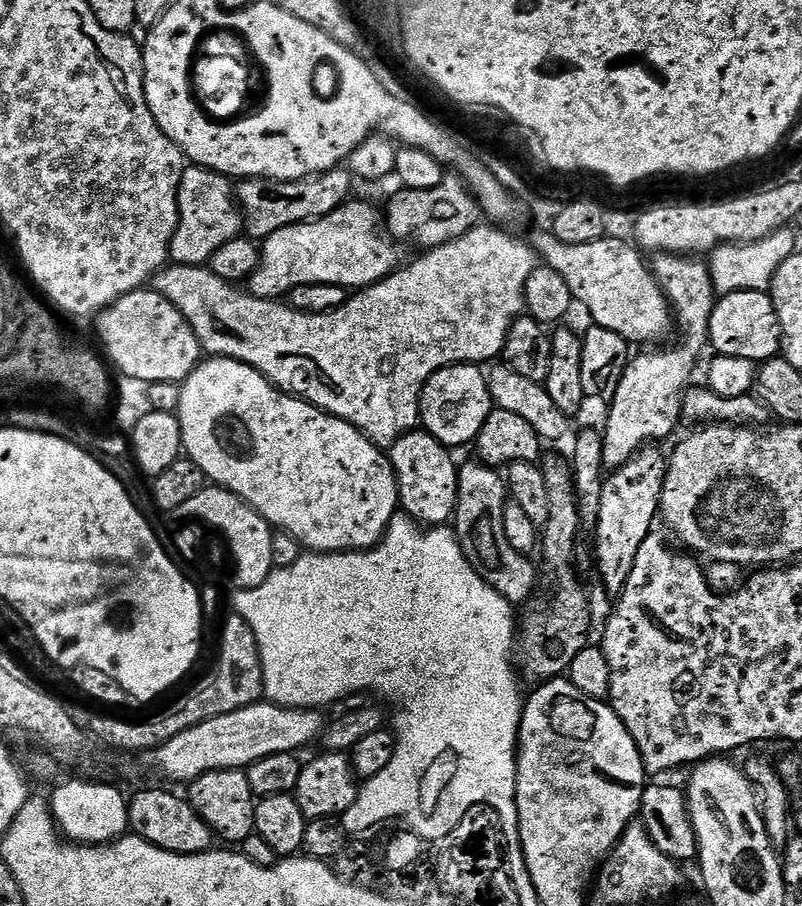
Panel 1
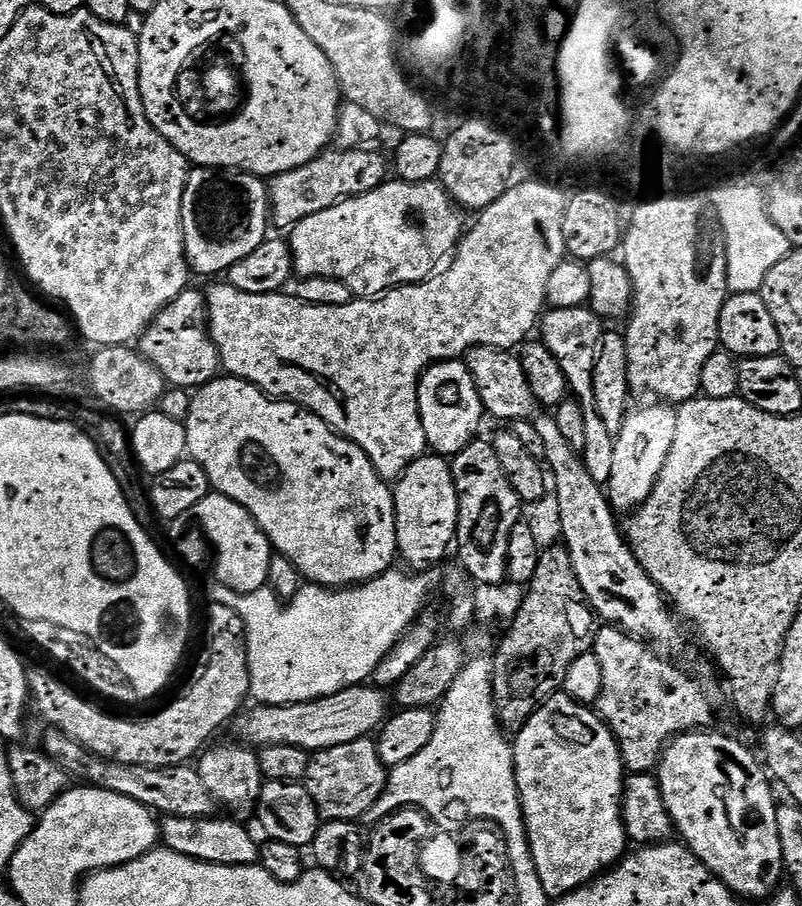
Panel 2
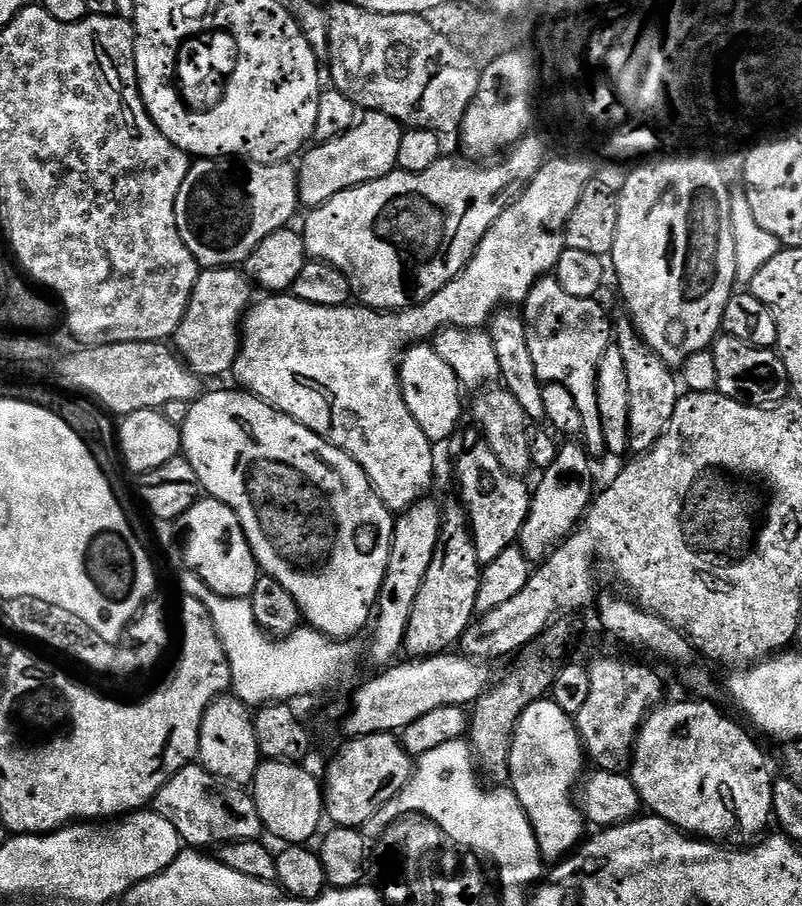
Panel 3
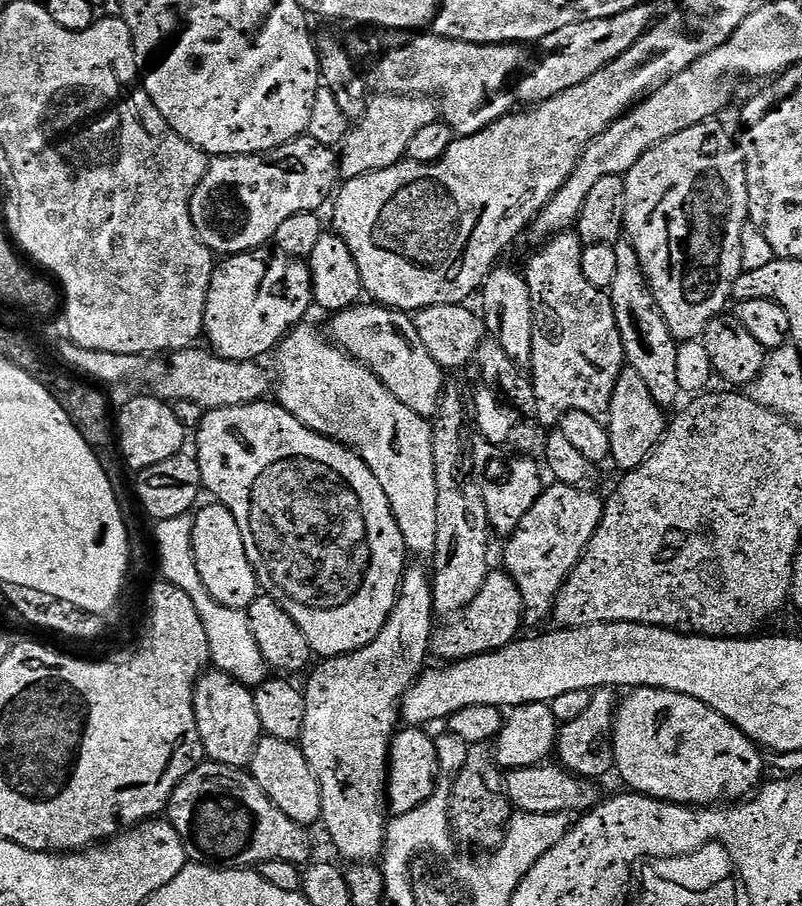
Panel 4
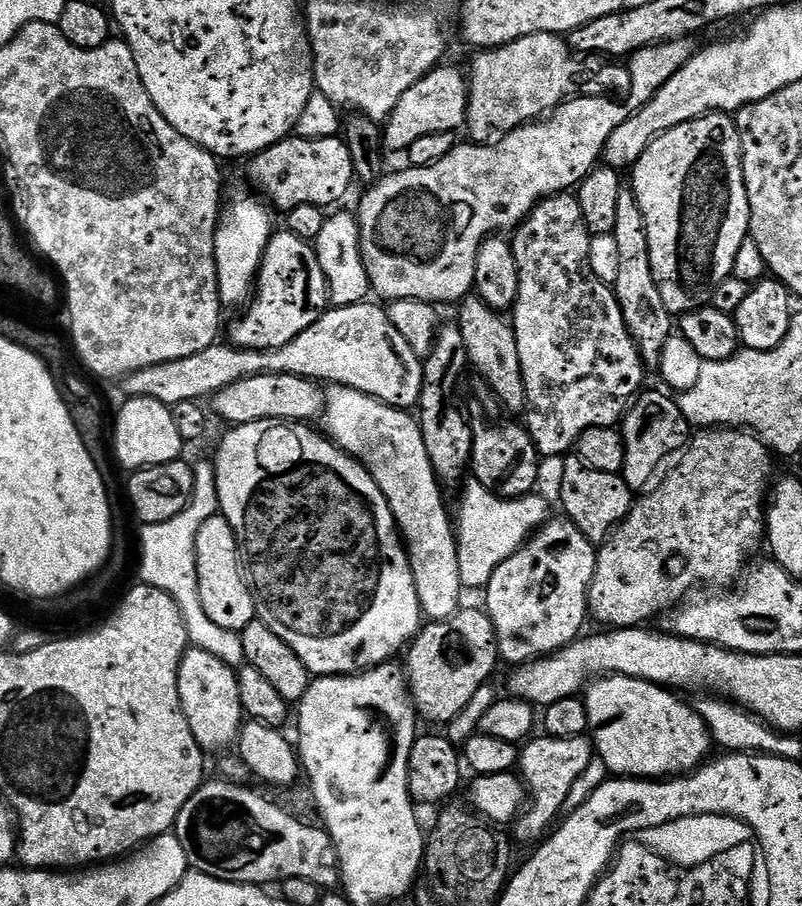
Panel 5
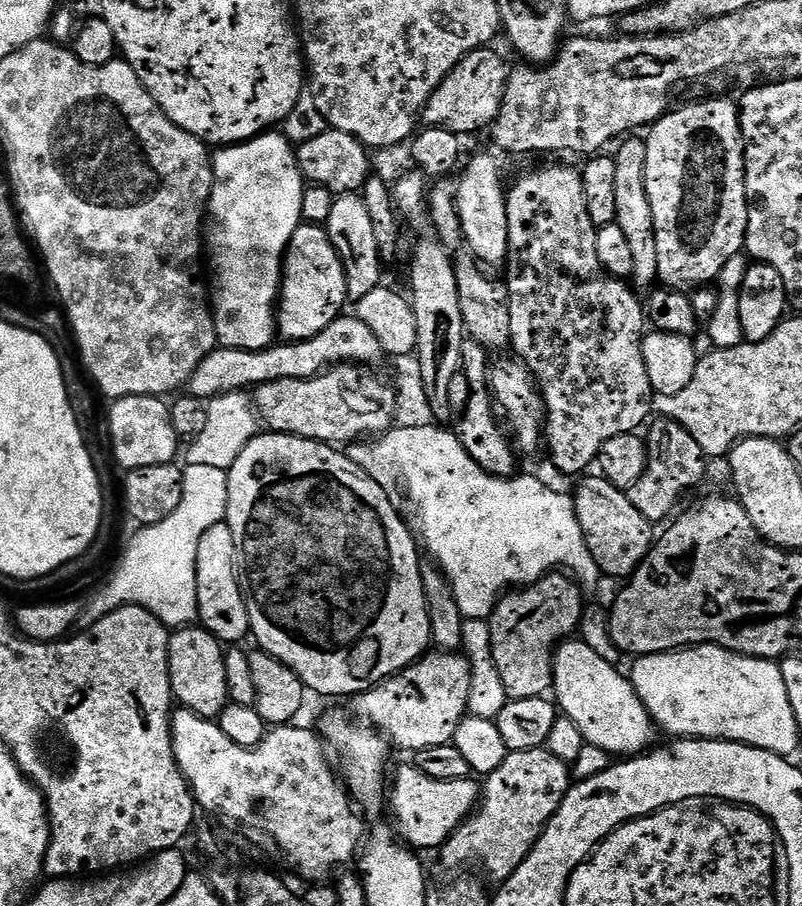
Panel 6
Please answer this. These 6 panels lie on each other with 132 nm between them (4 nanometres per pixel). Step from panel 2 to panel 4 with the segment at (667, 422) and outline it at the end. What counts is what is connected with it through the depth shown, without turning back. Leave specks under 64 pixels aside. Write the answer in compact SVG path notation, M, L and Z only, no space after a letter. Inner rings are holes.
M630 242L615 245L618 267L610 289L614 318L618 322L618 334L622 334L622 346L627 367L638 370L650 398L661 406L669 406L682 396L678 386L678 344L673 340L662 314L656 308L656 300L644 279L636 251Z

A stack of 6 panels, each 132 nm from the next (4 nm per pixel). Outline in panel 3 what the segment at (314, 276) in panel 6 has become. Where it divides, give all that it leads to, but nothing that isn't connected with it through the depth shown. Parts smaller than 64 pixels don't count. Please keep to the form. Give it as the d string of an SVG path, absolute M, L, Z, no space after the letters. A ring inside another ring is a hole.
M236 266L209 268L197 275L192 297L188 300L188 312L178 326L174 344L177 344L175 347L182 353L188 367L198 376L207 378L233 371L240 354L241 333L238 325L253 303L252 292L253 285L246 282L243 271Z

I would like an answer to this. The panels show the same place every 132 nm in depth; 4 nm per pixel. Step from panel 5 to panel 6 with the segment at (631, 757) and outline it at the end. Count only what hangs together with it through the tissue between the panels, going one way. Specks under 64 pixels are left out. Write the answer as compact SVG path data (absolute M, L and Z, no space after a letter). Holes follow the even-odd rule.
M569 638L559 645L552 661L552 686L559 711L570 717L578 730L582 730L585 744L598 746L613 757L631 758L649 751L657 743L658 729L642 698L638 698L631 679L625 673L623 676L606 657L599 656L586 641L576 639Z

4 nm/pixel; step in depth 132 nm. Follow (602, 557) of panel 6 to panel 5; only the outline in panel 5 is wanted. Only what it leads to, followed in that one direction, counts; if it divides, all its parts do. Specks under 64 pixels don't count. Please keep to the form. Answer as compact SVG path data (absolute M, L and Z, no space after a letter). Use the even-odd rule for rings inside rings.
M576 454L569 455L564 462L564 477L560 480L560 500L564 503L563 515L573 520L589 540L607 541L632 510L634 495L632 496L631 486L627 484L629 481L623 475L614 472L594 470Z

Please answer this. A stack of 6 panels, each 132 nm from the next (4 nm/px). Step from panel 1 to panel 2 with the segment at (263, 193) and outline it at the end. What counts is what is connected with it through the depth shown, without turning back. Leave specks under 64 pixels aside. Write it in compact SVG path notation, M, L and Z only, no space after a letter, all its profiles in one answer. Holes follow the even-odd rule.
M365 146L339 147L325 150L302 166L273 176L267 181L270 220L275 227L277 224L285 230L291 229L299 220L310 218L310 214L318 214L334 206L339 200L361 196L385 183L386 160L378 153L371 152Z

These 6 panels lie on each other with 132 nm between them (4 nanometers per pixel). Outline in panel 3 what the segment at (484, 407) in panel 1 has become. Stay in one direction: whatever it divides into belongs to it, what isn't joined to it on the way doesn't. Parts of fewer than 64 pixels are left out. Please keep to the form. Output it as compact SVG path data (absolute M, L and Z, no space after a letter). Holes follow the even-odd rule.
M431 343L413 344L411 348L403 353L398 364L398 375L400 378L400 389L404 395L406 406L418 422L422 434L433 442L448 440L456 432L456 427L460 424L460 415L465 415L466 400L460 397L462 385L446 366L446 361L438 355L438 350Z

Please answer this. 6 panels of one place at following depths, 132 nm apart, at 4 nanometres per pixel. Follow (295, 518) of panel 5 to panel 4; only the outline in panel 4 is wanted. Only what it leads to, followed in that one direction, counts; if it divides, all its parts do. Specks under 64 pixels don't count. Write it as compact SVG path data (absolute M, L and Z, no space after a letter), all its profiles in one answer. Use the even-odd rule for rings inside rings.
M261 402L258 404L243 404L233 408L219 408L213 412L205 411L204 421L195 429L196 449L194 455L200 463L202 485L213 492L215 499L224 504L234 514L234 522L238 522L238 530L242 530L242 542L246 542L246 558L250 558L250 566L254 566L257 585L267 595L278 601L286 610L286 614L294 620L298 630L306 634L306 642L313 653L320 658L344 656L348 652L357 652L364 648L382 630L382 626L390 618L394 610L396 595L400 593L400 579L404 576L406 567L406 549L404 539L398 530L398 522L392 513L390 502L386 498L386 490L374 478L370 466L362 462L362 458L355 452L345 448L343 444L337 444L335 440L327 436L319 436L312 432L298 418L294 418L279 403Z

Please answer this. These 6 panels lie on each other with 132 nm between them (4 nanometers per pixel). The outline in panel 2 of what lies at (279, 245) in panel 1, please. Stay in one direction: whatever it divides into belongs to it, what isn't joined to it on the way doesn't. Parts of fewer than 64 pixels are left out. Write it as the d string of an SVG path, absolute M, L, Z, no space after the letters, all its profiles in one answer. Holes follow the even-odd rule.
M392 178L366 194L339 200L334 206L299 220L290 232L292 266L297 277L334 278L342 281L351 290L353 297L376 298L390 288L418 284L433 275L438 268L436 263L440 259L443 261L455 249L465 231L466 223L460 215L461 209L448 195L443 183L436 180L405 182Z

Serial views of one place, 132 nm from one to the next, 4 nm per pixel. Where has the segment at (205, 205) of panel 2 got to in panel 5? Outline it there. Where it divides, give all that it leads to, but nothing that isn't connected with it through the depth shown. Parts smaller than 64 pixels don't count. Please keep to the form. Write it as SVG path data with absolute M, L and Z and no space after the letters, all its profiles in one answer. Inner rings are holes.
M335 136L317 140L280 140L265 152L257 152L249 164L252 165L248 168L248 176L257 188L255 191L265 192L271 207L283 210L291 210L303 204L336 204L351 190L356 174L348 145Z

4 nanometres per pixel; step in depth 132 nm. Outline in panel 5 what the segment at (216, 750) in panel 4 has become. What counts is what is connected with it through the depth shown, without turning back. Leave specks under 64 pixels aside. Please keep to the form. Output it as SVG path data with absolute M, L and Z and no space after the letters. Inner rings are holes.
M192 646L180 663L178 688L186 722L190 722L190 730L201 748L228 748L239 741L240 729L246 723L246 713L237 669L222 662L222 658L214 658L214 654Z

